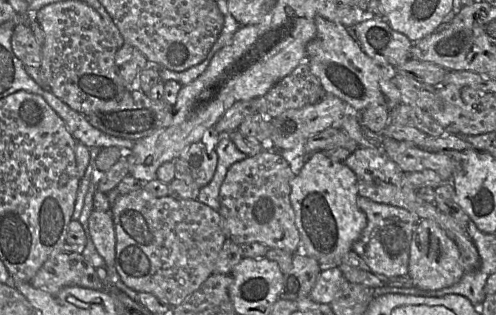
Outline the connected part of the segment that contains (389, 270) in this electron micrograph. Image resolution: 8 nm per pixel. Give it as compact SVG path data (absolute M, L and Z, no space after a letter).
M359 194L357 205L365 213L367 225L360 238L354 242L352 250L377 274L386 277L407 276L410 243L421 218L404 208L378 203Z

